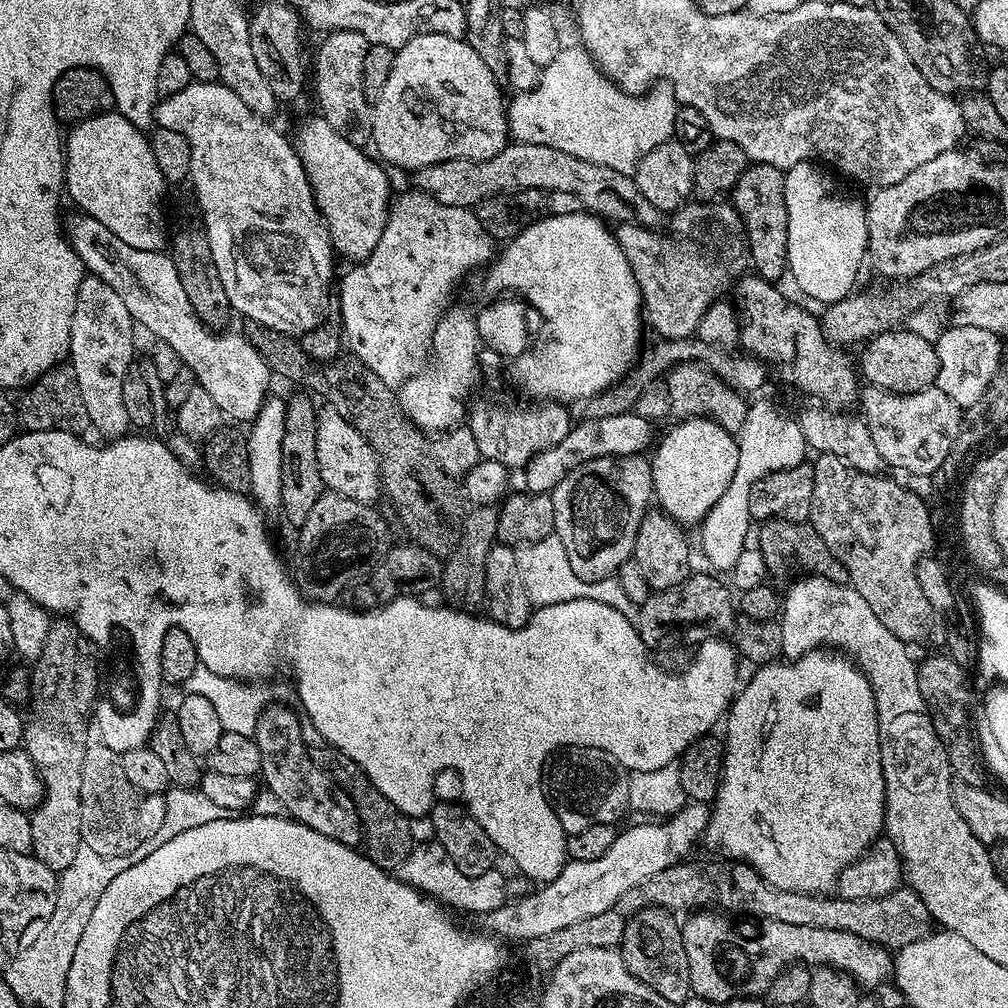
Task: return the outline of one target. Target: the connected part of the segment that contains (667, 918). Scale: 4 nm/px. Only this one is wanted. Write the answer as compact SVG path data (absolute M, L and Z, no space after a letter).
M648 907L633 914L625 922L625 932L621 936L618 951L626 962L626 970L638 982L662 994L666 1002L683 1005L692 992L690 966L686 962L686 950L682 946L681 925L676 924L677 917L665 908Z

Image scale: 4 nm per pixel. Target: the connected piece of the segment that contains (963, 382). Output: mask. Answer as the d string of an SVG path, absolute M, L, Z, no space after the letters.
M952 324L945 327L940 337L935 340L938 354L938 374L935 387L946 394L962 410L971 408L983 398L1000 366L1001 356L1006 351L1000 345L1001 337L990 329L977 326L960 326Z

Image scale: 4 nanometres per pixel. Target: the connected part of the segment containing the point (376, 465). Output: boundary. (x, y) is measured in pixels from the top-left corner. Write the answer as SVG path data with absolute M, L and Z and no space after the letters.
M331 406L317 407L318 418L318 474L322 474L322 482L329 492L342 494L342 498L354 498L354 502L375 505L376 499L382 496L380 478L380 458L375 450L366 442L366 438L358 431L349 417L338 414Z

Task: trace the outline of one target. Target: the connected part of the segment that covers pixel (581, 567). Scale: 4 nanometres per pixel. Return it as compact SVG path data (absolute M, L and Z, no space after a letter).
M644 454L638 456L594 458L574 470L570 470L570 474L566 474L566 478L562 478L562 482L558 482L558 486L554 486L554 490L550 495L554 502L554 526L556 527L554 534L562 542L562 546L566 546L566 558L570 558L570 566L574 570L574 574L578 574L578 578L582 578L583 580L606 580L615 577L619 573L622 565L627 560L632 559L634 538L638 538L638 526L642 526L642 518L649 512L650 505L654 500L654 493L652 491L652 465L649 457Z

